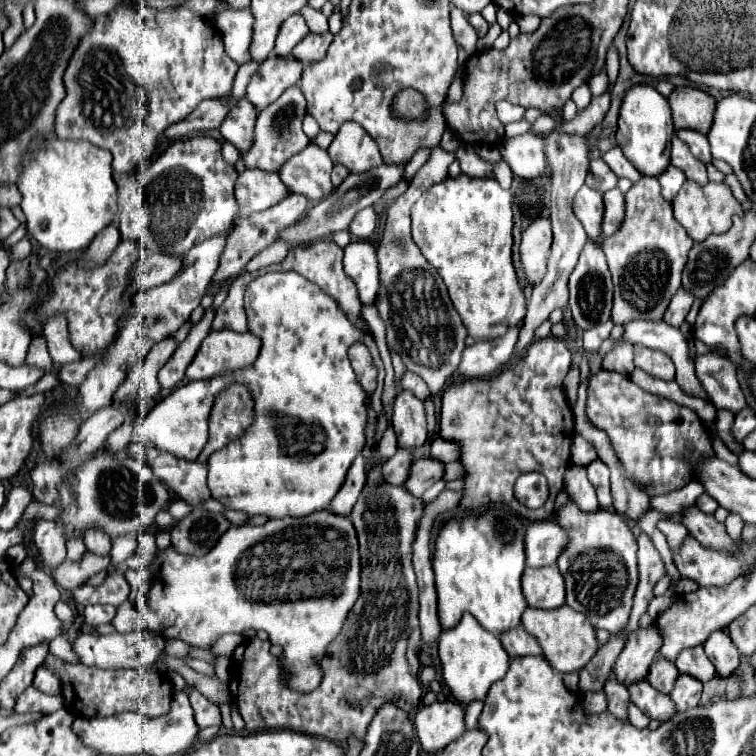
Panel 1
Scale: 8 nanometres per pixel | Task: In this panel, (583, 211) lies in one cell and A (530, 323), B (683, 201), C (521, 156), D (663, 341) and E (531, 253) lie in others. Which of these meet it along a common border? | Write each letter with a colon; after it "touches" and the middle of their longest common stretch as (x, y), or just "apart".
A: touches (575, 215)
B: apart
C: apart
D: apart
E: apart

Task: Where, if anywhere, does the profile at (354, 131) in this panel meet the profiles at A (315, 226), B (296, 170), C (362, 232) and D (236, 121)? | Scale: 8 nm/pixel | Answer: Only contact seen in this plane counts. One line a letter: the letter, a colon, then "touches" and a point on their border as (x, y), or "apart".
A: touches (369, 170)
B: touches (330, 157)
C: apart
D: apart

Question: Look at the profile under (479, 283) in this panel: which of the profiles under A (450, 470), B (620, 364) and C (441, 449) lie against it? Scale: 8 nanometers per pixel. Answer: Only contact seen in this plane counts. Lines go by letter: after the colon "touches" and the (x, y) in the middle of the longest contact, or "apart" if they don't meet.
A: apart
B: apart
C: apart

